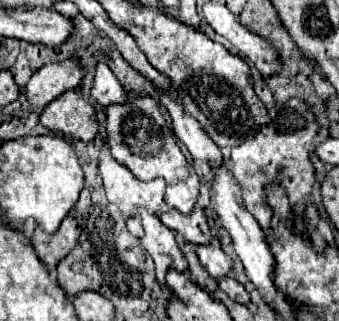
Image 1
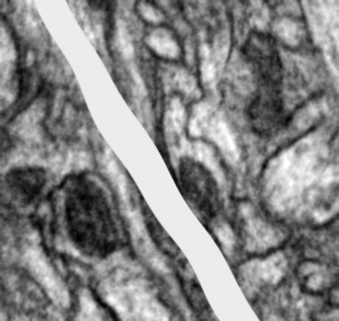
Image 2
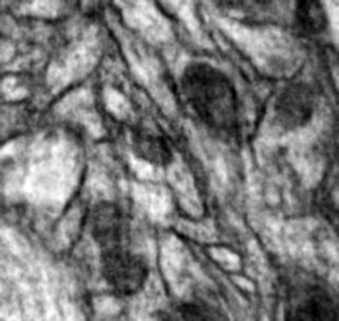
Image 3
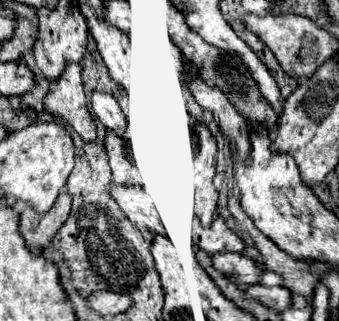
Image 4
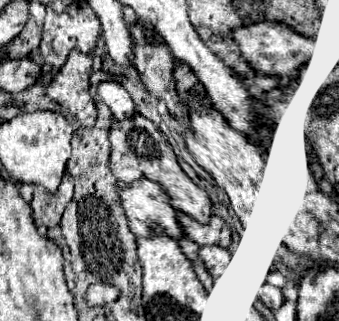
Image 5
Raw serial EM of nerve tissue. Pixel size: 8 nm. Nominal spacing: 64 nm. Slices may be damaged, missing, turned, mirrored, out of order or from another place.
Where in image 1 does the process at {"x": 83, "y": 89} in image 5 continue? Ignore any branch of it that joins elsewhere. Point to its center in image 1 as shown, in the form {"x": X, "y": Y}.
{"x": 73, "y": 115}

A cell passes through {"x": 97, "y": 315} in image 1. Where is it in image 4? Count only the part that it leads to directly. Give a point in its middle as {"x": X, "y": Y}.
{"x": 110, "y": 303}

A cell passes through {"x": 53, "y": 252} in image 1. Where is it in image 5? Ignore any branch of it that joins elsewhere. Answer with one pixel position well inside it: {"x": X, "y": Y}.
{"x": 50, "y": 211}

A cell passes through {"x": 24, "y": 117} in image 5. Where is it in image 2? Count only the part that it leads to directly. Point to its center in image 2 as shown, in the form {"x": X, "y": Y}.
{"x": 302, "y": 184}

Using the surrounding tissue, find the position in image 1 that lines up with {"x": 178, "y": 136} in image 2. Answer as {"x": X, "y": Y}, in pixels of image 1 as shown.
{"x": 175, "y": 176}

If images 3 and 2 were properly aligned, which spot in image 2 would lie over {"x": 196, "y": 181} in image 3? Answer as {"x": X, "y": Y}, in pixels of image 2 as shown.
{"x": 162, "y": 132}

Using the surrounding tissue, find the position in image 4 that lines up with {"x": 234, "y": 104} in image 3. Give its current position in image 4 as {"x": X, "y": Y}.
{"x": 259, "y": 98}

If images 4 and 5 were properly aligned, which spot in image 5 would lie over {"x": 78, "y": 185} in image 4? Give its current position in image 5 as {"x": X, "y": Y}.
{"x": 77, "y": 174}

